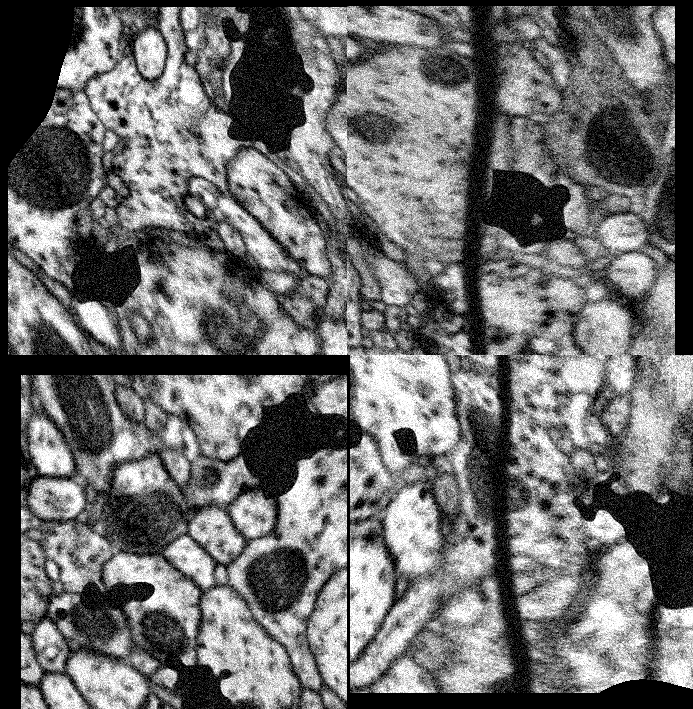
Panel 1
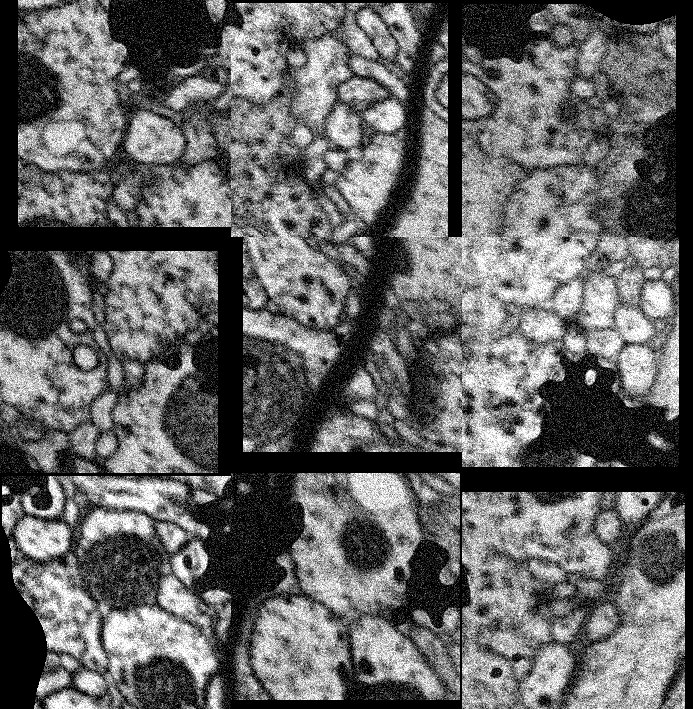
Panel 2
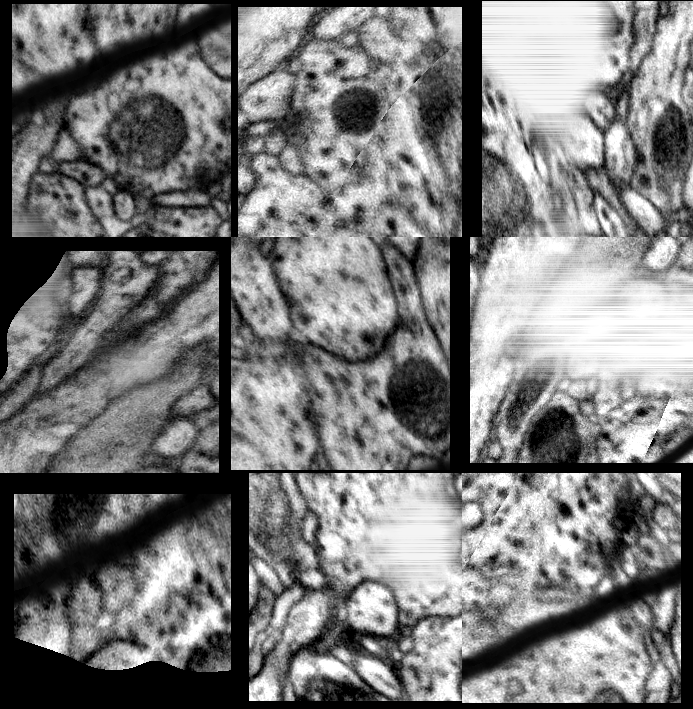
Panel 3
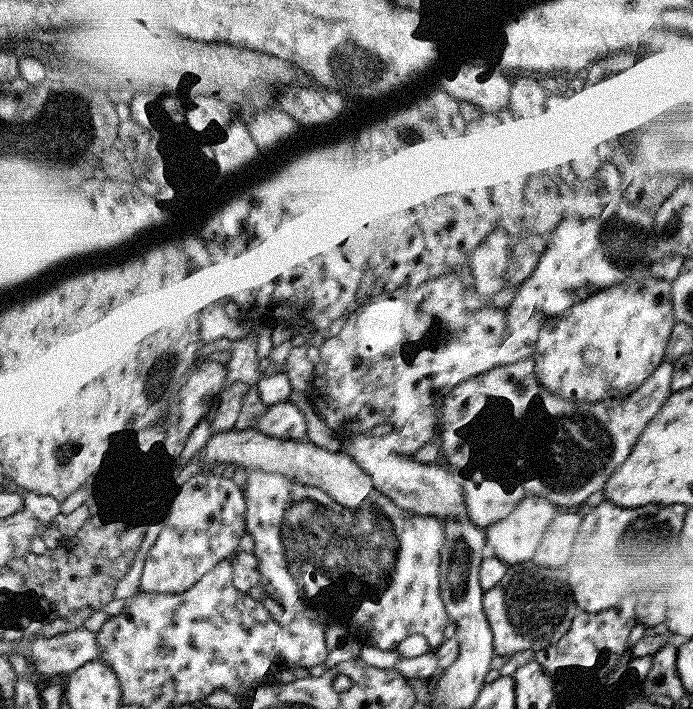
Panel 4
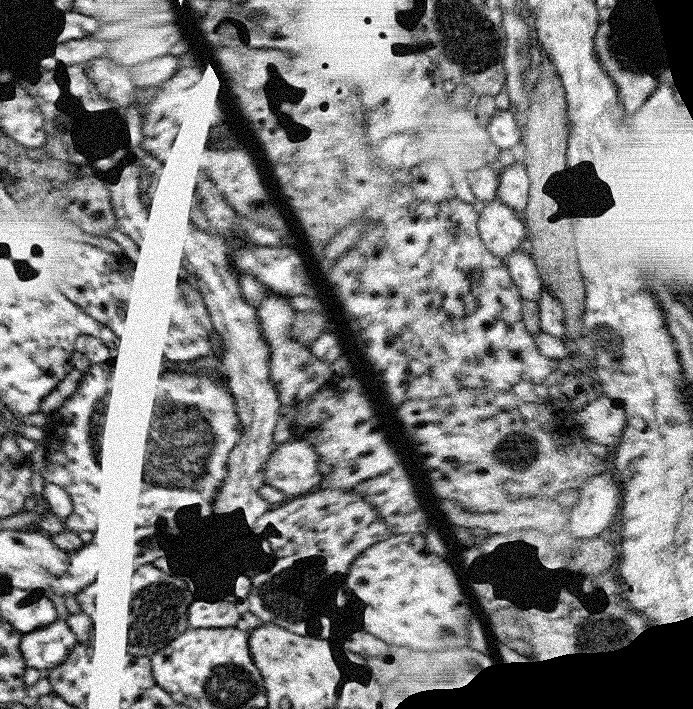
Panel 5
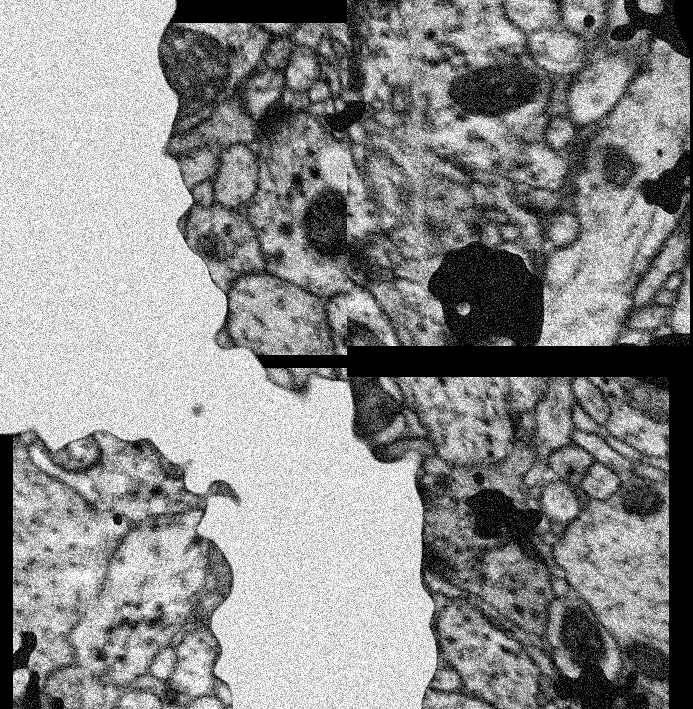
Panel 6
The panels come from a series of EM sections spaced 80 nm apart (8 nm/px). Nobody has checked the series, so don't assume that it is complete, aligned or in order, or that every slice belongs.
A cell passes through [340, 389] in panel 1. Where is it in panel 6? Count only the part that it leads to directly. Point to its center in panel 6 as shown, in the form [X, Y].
[237, 182]

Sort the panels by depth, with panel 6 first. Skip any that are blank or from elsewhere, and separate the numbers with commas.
6, 2, 4, 5, 3, 1

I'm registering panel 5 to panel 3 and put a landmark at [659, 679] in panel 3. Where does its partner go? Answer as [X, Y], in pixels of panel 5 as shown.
[199, 193]

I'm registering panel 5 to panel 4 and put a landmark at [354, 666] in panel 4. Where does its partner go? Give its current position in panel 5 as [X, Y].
[22, 449]

